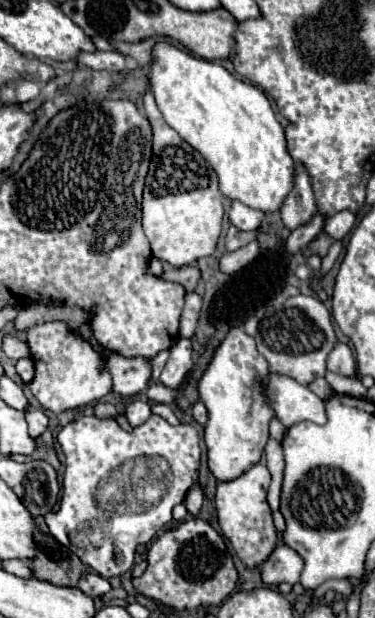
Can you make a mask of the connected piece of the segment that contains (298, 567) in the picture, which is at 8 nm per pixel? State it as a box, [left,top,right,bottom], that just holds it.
[260,542,304,584]

